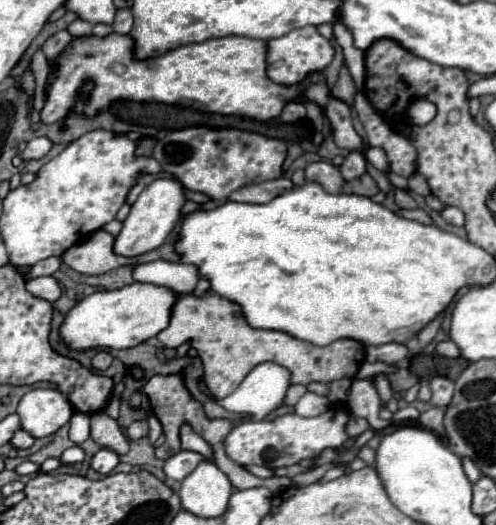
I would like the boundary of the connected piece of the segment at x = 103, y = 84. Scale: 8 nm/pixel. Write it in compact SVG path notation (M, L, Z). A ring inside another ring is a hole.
M111 34L107 38L73 38L71 46L59 56L57 74L49 76L45 88L45 106L41 110L41 120L53 124L63 120L71 110L77 114L93 116L97 110L107 108L115 100L155 100L163 104L179 104L211 114L237 114L253 120L273 120L281 114L289 100L297 102L315 102L327 114L327 120L333 130L333 140L339 148L359 150L361 138L351 124L351 106L329 92L323 72L311 72L299 84L273 84L267 76L265 60L265 40L253 40L243 36L211 38L201 44L187 44L177 50L167 52L159 58L133 60L127 54L127 42L133 42L129 36ZM83 80L95 80L95 88L87 100L77 100L77 90Z

